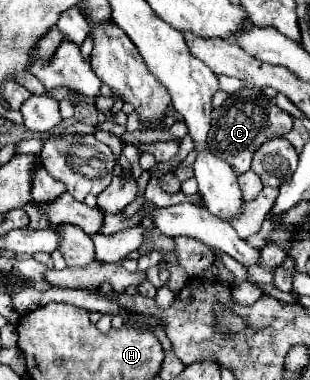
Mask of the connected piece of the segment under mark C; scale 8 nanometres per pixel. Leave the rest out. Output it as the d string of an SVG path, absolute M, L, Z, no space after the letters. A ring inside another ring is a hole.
M242 87L238 93L228 95L228 99L212 111L212 127L208 133L208 147L222 159L226 159L236 173L246 173L252 163L254 151L274 137L282 137L294 125L294 117L280 109L272 99L268 99L262 89Z

